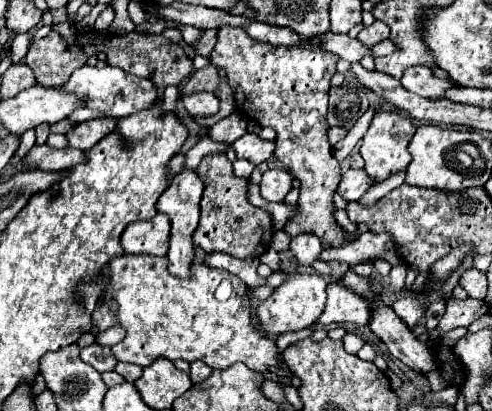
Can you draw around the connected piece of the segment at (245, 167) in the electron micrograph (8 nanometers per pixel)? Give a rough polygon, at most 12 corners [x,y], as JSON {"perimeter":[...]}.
{"perimeter":[[237,159],[233,171],[249,179],[255,165],[247,159]]}

